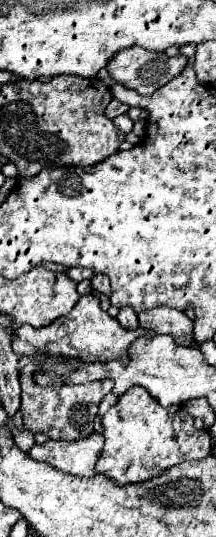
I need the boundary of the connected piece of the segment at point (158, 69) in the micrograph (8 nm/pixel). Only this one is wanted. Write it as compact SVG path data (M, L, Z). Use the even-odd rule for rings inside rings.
M139 46L119 50L109 62L107 70L111 78L139 94L153 94L159 86L173 80L187 64L185 56L169 58L167 54L147 52Z

